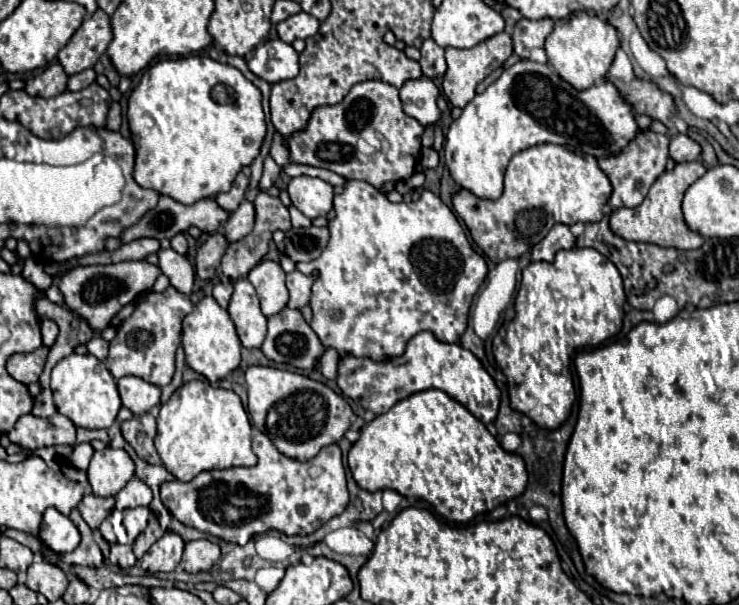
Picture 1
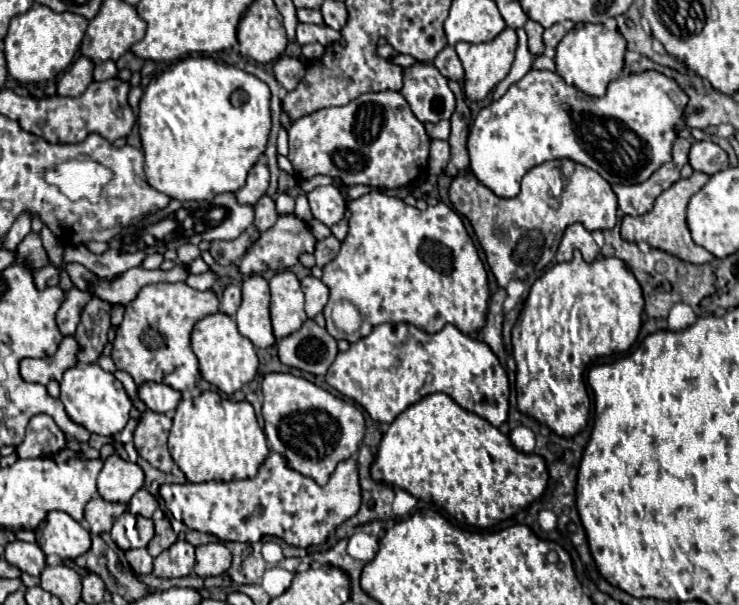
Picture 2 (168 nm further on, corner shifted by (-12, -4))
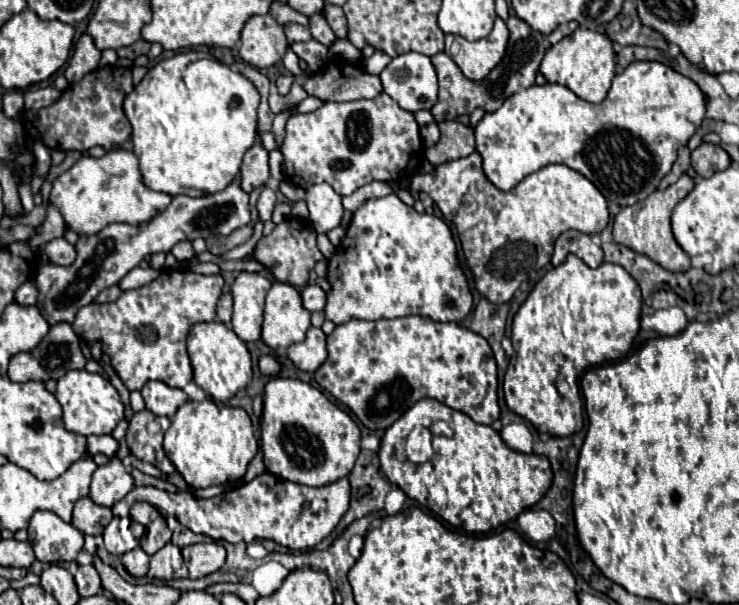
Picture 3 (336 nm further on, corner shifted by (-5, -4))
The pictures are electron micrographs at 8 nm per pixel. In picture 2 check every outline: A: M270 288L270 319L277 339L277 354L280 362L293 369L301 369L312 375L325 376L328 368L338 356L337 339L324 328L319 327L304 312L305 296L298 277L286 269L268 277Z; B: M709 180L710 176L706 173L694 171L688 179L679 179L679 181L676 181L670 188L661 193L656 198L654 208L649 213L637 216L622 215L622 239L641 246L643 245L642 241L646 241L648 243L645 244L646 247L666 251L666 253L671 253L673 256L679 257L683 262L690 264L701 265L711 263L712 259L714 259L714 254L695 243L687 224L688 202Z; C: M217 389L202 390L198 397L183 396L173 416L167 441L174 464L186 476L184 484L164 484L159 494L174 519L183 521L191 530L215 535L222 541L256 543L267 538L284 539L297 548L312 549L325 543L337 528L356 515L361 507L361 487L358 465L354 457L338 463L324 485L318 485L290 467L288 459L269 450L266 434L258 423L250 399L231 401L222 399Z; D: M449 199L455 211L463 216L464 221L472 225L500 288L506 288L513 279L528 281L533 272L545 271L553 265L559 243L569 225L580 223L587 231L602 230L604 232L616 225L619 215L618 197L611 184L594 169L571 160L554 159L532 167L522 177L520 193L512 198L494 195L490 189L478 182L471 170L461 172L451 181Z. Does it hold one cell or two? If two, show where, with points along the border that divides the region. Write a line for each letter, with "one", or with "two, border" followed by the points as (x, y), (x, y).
A: two, border (306, 317), (295, 330), (277, 340)
B: one
C: two, border (271, 451), (257, 473), (250, 478), (187, 482)
D: one

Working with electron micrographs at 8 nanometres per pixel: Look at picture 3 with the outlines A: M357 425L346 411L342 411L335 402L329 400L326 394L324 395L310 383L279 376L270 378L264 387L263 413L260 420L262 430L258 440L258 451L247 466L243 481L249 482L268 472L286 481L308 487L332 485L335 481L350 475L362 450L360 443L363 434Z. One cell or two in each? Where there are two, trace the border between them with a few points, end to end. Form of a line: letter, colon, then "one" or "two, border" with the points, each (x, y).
A: two, border (261, 439), (263, 462), (266, 471)

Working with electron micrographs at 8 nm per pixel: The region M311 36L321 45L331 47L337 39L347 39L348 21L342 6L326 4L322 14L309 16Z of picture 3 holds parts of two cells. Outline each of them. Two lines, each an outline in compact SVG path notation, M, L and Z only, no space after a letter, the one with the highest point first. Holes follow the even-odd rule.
M326 4L324 7L325 20L330 29L333 30L337 39L347 39L348 36L348 21L342 6Z
M316 13L313 16L309 16L309 19L309 30L311 30L312 39L318 41L321 45L327 46L327 48L331 47L337 40L337 37L327 24L324 14Z

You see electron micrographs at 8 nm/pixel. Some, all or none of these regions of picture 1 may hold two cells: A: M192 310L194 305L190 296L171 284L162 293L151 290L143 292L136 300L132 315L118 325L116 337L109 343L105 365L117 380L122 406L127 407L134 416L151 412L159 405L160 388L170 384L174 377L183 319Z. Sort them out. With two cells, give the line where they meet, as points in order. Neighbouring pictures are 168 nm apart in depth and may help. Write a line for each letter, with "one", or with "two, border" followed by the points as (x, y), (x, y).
A: two, border (117, 380), (121, 376), (134, 375), (155, 384), (159, 388)

